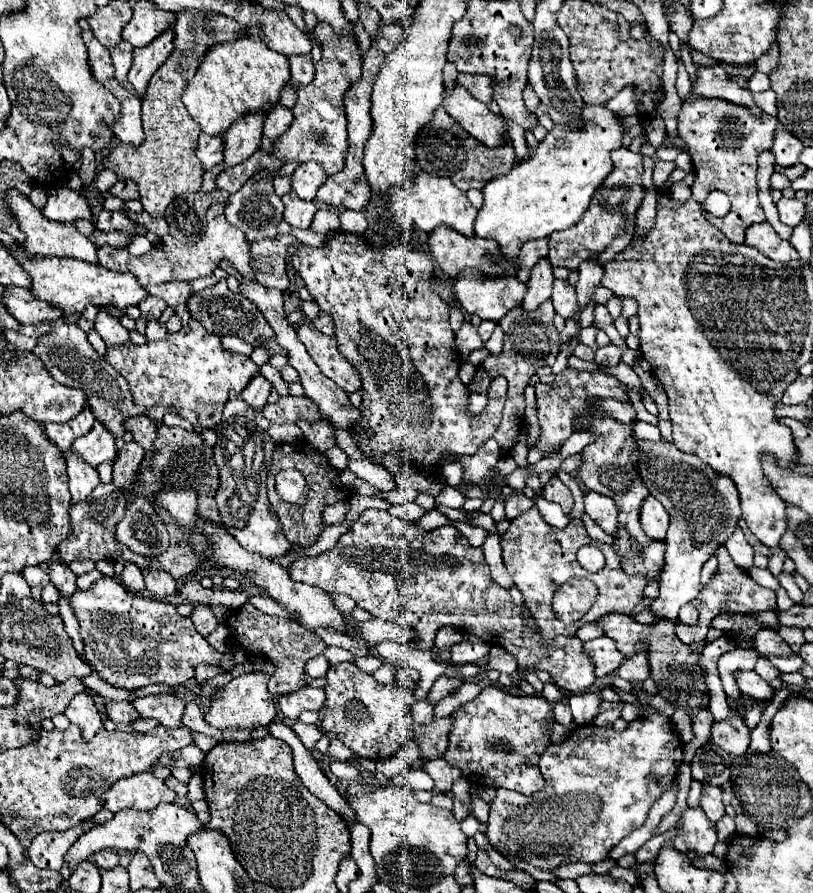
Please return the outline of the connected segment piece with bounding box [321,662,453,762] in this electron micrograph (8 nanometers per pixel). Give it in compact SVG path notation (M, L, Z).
M341 662L329 668L325 676L325 710L321 718L321 730L333 732L351 752L369 760L385 760L399 752L405 742L415 742L421 750L419 762L443 756L447 750L453 716L435 718L423 726L411 718L411 706L415 704L415 692L401 688L399 684L379 684L373 676L361 672L351 662Z

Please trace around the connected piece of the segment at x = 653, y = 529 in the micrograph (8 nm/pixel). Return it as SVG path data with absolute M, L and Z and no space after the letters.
M647 496L641 504L641 528L649 538L665 540L669 526L669 514L655 496Z

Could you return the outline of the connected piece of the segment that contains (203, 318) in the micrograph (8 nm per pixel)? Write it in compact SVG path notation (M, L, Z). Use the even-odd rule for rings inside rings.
M219 280L215 286L205 288L189 298L189 312L207 332L219 334L219 336L239 336L241 340L249 342L253 348L269 346L269 342L275 338L273 328L269 328L269 322L265 316L261 316L261 310L257 306L241 296L241 292L231 292L227 286L227 280Z

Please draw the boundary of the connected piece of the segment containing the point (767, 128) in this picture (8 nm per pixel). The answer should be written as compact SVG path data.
M693 96L683 102L683 108L681 108L677 120L679 120L679 136L685 142L685 150L689 152L691 162L695 166L693 168L695 184L691 186L693 198L697 202L703 202L711 190L725 192L731 198L731 210L727 212L727 216L715 218L709 212L703 212L703 216L705 216L705 220L709 220L709 224L713 224L717 230L721 230L731 242L741 244L745 240L745 230L751 224L765 220L765 212L757 200L755 174L757 174L759 154L765 150L771 150L771 146L773 146L773 132L777 130L777 118L769 116L767 112L753 116L753 112L749 112L749 108L741 108L741 104L729 104L727 100L709 100L709 98Z

